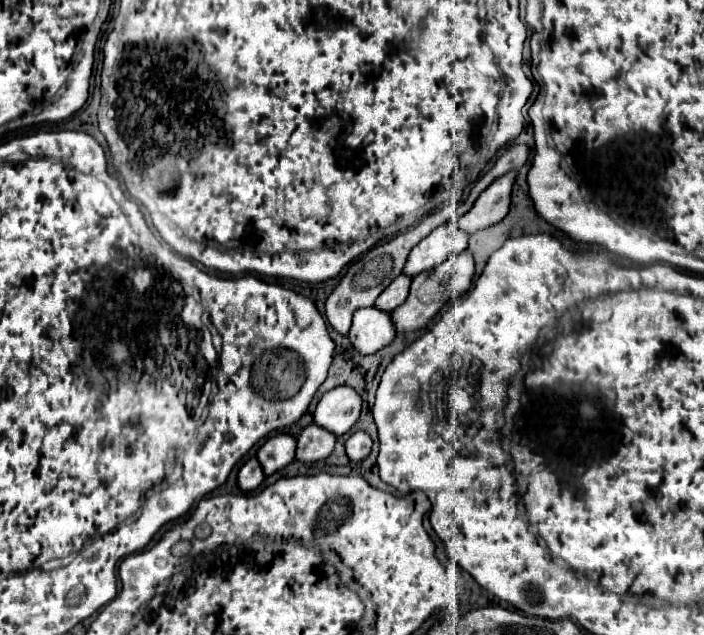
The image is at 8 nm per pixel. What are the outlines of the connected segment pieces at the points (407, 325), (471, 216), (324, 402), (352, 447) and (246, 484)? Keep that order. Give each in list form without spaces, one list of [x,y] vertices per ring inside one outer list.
[[[469,250],[447,258],[445,262],[435,266],[431,272],[417,274],[411,282],[411,290],[409,290],[405,304],[395,308],[395,312],[391,314],[397,332],[411,332],[411,330],[423,328],[443,308],[443,304],[447,302],[447,296],[457,298],[471,288],[473,276],[475,276],[475,260],[473,260],[473,254]]]
[[[509,170],[503,176],[499,176],[497,180],[493,180],[493,184],[487,186],[479,194],[479,198],[475,200],[475,206],[467,214],[463,214],[457,220],[457,224],[465,232],[473,234],[477,230],[483,230],[483,228],[489,228],[489,226],[501,222],[509,212],[511,190],[513,190],[517,174],[519,174],[519,170]]]
[[[337,386],[323,394],[315,410],[315,424],[341,436],[353,428],[361,414],[361,396],[351,386]]]
[[[367,432],[351,434],[351,438],[345,442],[345,452],[353,464],[361,462],[371,452],[371,436]]]
[[[255,456],[249,458],[249,460],[241,466],[241,470],[239,470],[239,474],[237,474],[237,484],[239,484],[239,488],[245,490],[245,492],[255,490],[263,480],[265,480],[265,474],[263,474],[263,468],[261,468],[261,464],[259,464],[259,460],[257,460]]]

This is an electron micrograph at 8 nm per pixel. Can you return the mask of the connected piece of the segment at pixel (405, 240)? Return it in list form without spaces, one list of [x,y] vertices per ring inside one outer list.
[[[437,210],[433,214],[429,214],[425,220],[421,220],[415,228],[407,230],[405,234],[399,234],[395,236],[393,240],[389,242],[383,242],[383,244],[377,244],[373,246],[367,254],[363,254],[359,260],[355,260],[347,274],[343,276],[343,280],[339,282],[339,286],[331,292],[331,296],[327,298],[325,302],[325,314],[327,314],[327,320],[329,324],[339,332],[339,334],[347,334],[349,328],[351,328],[351,316],[357,308],[365,308],[365,306],[373,306],[377,296],[403,272],[403,266],[405,266],[405,260],[407,260],[407,254],[411,252],[411,248],[415,244],[419,244],[433,228],[437,228],[439,224],[443,224],[445,220],[449,220],[447,212],[445,210]]]

